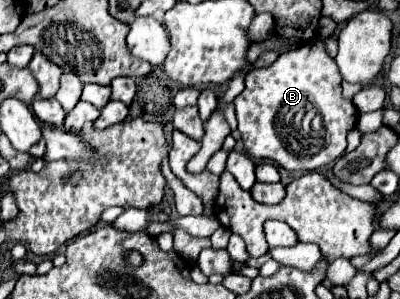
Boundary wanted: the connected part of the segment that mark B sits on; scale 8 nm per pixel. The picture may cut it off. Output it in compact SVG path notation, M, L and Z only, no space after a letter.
M319 38L291 50L291 54L281 54L273 66L251 70L245 78L245 90L233 104L245 152L259 160L273 160L289 172L311 172L337 160L345 152L347 132L355 128L359 116L353 102L341 96L341 74Z

